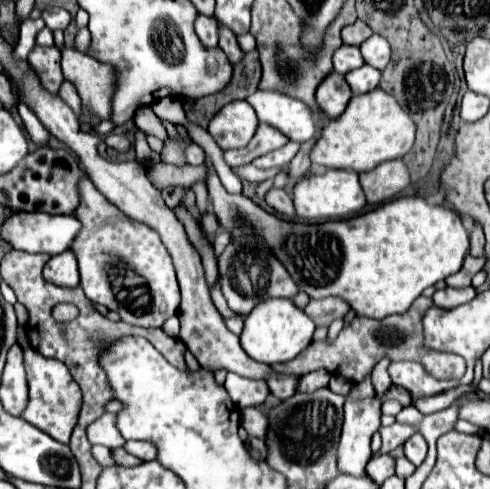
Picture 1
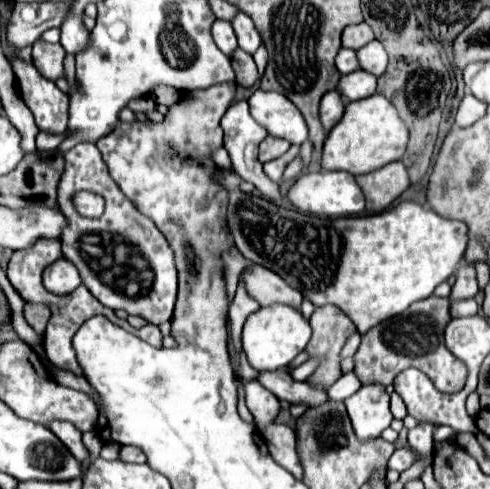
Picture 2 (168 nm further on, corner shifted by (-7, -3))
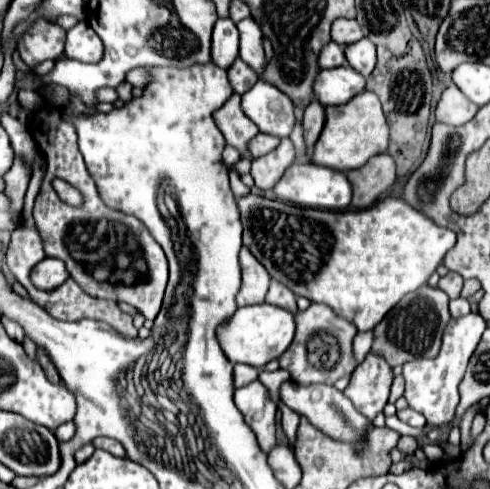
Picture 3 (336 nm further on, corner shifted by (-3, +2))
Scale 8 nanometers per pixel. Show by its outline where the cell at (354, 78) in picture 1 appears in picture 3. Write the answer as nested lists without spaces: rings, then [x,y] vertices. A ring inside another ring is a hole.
[[[341,65],[339,69],[319,71],[313,95],[323,105],[341,105],[365,89],[365,77],[359,75],[353,67]]]

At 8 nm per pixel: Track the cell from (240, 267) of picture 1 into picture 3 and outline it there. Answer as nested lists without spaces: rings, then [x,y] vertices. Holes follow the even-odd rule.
[[[271,279],[271,287],[269,287],[269,293],[267,293],[265,301],[271,303],[271,305],[277,305],[277,307],[283,307],[283,309],[287,309],[291,313],[297,313],[295,293],[289,287],[285,287],[283,283],[279,283],[277,279]]]

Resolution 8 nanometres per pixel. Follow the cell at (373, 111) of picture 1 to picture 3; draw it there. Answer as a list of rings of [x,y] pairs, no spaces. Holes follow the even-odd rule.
[[[361,91],[351,101],[335,107],[327,107],[327,121],[319,141],[315,143],[313,161],[323,167],[351,171],[363,167],[369,157],[385,153],[389,147],[389,125],[383,115],[379,97],[371,91]]]

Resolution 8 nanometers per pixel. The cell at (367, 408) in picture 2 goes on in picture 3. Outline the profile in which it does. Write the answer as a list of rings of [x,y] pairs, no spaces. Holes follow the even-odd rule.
[[[369,353],[365,361],[353,371],[351,383],[343,393],[351,399],[361,415],[373,421],[387,405],[391,381],[391,367],[385,363],[385,359]]]

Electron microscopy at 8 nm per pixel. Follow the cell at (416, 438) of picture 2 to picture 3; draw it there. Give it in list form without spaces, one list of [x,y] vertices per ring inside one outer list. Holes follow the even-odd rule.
[[[413,409],[397,411],[397,417],[399,417],[403,423],[409,423],[411,427],[423,427],[423,425],[425,425],[425,417],[419,415],[419,413],[413,411]]]

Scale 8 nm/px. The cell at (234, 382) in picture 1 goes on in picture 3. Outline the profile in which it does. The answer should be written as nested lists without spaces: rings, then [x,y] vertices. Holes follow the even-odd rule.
[[[253,381],[235,389],[235,405],[243,413],[245,423],[255,431],[263,451],[277,445],[275,439],[275,413],[277,405],[271,401],[267,387],[261,381]]]

